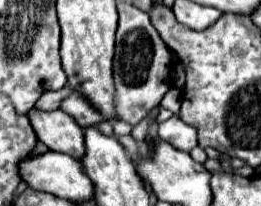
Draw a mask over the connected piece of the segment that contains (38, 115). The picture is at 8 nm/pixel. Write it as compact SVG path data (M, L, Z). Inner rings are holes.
M31 109L29 113L31 125L39 137L41 143L45 143L51 151L69 153L71 157L81 159L85 153L83 145L83 129L77 125L77 121L67 115L65 111L39 111Z

